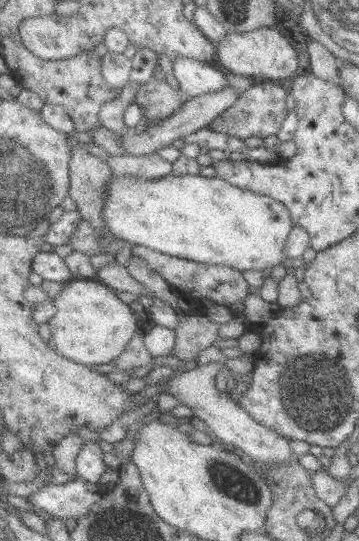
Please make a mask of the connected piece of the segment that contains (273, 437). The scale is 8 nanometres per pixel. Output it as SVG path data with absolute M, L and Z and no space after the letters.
M219 362L206 363L200 367L183 371L163 380L164 390L177 399L180 405L189 407L193 417L200 419L216 436L217 441L243 449L253 461L263 461L271 464L285 464L296 461L289 438L260 424L242 406L239 406L229 392L221 392L217 388L217 374L221 366Z

